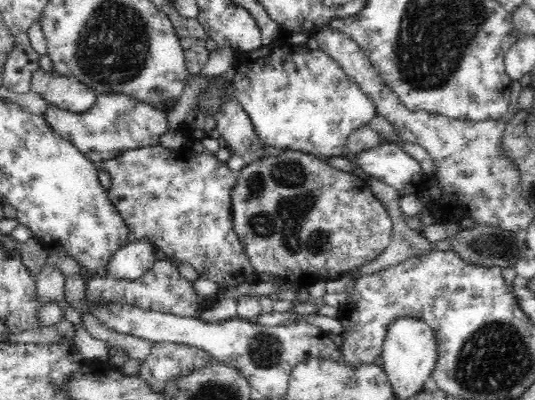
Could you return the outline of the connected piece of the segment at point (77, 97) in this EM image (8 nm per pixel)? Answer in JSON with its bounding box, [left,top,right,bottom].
[30,67,98,114]

